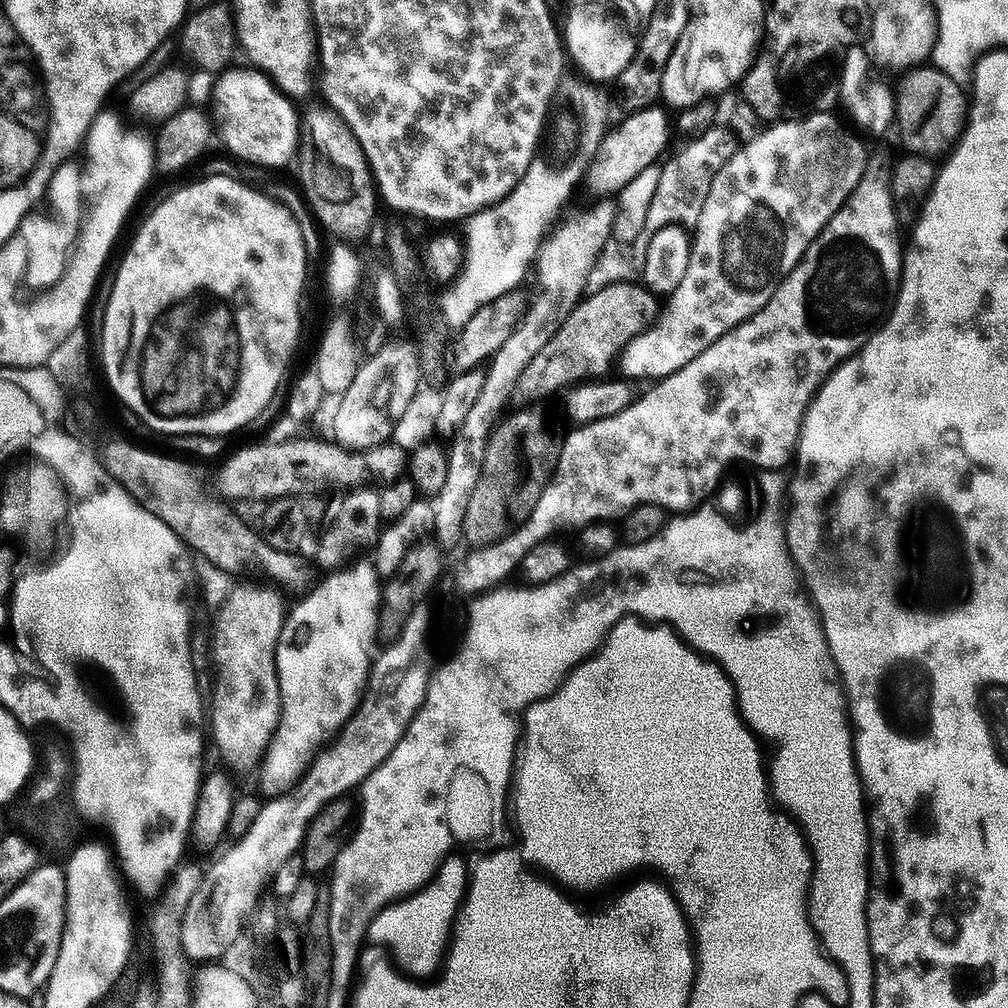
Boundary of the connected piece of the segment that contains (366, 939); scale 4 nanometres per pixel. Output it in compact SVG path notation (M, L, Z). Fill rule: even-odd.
M468 840L466 842L456 842L450 851L446 851L445 856L441 857L438 866L430 873L430 878L426 878L425 881L422 882L422 886L402 891L396 897L391 897L389 901L385 901L385 904L381 905L381 908L377 908L377 910L372 912L372 919L370 919L368 925L366 925L366 934L363 935L361 952L383 957L383 961L389 963L390 970L393 971L398 978L405 979L413 986L442 982L442 979L446 978L448 967L452 963L452 951L455 949L455 941L458 938L457 918L459 914L462 914L463 907L466 906L466 899L475 881L477 867L478 866L474 866L474 862L468 858ZM448 860L460 860L460 868L464 868L464 884L460 884L460 896L456 896L456 908L452 908L452 918L448 919L448 928L444 928L444 944L440 944L440 956L436 956L436 964L432 964L432 968L428 968L428 972L412 972L412 968L408 968L408 964L400 964L400 956L396 956L396 952L392 952L392 948L388 948L388 944L384 944L384 940L376 940L376 936L372 936L372 924L376 924L376 920L380 920L380 916L384 916L384 912L392 912L392 908L400 908L400 904L408 904L408 900L416 900L416 896L424 896L424 892L428 892L428 888L432 888L432 884L436 884L436 880L440 880L440 872L444 872L444 864L448 864Z

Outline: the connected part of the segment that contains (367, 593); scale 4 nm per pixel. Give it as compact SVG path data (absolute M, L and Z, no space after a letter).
M368 562L356 564L345 572L340 571L333 571L333 576L326 577L324 581L321 579L310 594L297 599L293 608L291 605L278 638L276 677L280 683L280 721L258 769L259 791L268 798L291 792L321 749L339 733L359 708L370 679L374 660L368 657L368 647L378 640L382 580Z

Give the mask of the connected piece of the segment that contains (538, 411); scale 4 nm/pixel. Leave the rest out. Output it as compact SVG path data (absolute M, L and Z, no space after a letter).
M532 401L515 409L510 416L504 417L493 427L486 441L482 475L470 496L466 508L463 539L471 547L484 547L492 544L509 531L508 502L514 492L514 478L516 458L521 446L526 450L532 450L534 464L538 467L538 480L532 486L526 486L522 490L523 511L531 511L537 505L542 490L552 479L556 470L558 458L561 454L563 441L561 437L551 432L546 416L546 407L541 401Z

